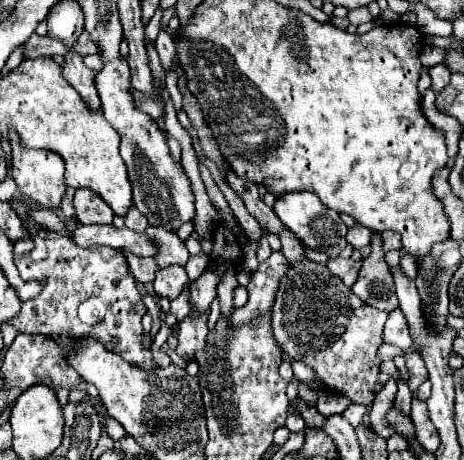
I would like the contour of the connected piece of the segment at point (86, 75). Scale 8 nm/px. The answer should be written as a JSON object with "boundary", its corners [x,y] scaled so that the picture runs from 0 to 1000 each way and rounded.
{"boundary":[[[142,115],[138,120],[134,167],[177,207],[177,215],[190,224],[190,233],[216,237],[211,198],[207,198],[207,185],[203,185],[207,159],[181,141],[177,120],[168,120],[168,115]]]}

